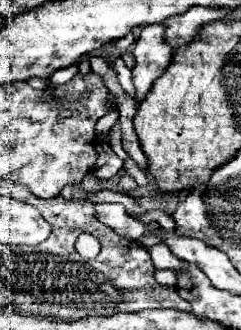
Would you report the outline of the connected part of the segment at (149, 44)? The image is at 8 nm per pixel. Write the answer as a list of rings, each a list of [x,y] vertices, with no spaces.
[[[162,24],[144,26],[132,54],[136,58],[136,66],[132,70],[136,100],[142,100],[150,92],[154,80],[160,78],[162,70],[170,64],[170,54],[174,54],[170,46],[162,42]]]

